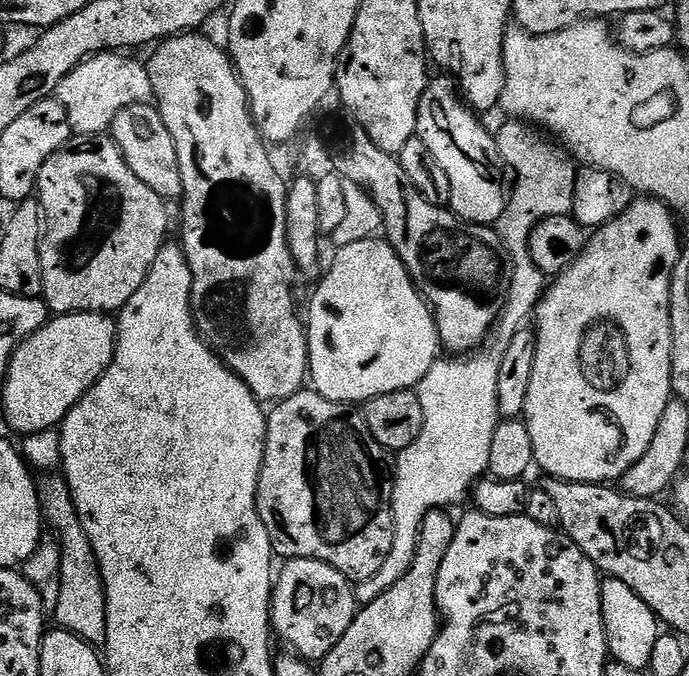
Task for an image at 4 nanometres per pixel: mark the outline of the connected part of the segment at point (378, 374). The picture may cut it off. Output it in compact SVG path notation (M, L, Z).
M384 238L354 242L354 246L336 248L334 254L336 257L328 273L326 268L319 277L320 285L312 296L312 305L306 315L311 387L327 400L349 406L363 405L394 390L415 389L441 355L442 345L432 310L416 289L402 258L398 258Z

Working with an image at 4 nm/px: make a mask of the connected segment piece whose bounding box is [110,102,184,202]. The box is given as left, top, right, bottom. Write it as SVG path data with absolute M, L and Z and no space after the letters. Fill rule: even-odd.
M151 103L131 104L118 114L110 129L110 135L120 147L130 170L150 186L166 202L179 201L184 195L182 170L178 166L178 150L174 150L174 138L170 138L170 130L166 130L166 122L162 122L160 109Z

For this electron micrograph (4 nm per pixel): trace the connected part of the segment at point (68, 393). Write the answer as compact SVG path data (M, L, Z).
M66 312L56 314L43 324L37 332L30 334L12 355L8 364L8 373L2 381L4 388L4 420L20 432L21 437L50 431L63 424L66 414L82 397L88 393L116 356L116 333L118 324L111 315L102 312Z

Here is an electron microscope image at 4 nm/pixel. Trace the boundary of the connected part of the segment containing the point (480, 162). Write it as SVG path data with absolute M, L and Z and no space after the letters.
M438 76L429 81L419 102L416 136L429 147L450 178L449 209L467 224L489 227L495 225L505 212L514 180L509 165L501 156L495 135L478 119L459 96L455 83L449 77Z

